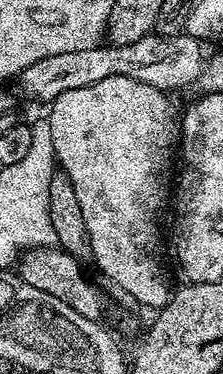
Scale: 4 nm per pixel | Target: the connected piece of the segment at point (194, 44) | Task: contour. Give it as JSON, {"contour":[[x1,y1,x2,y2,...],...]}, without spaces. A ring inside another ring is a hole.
{"contour":[[149,35,125,45,96,43,91,47,62,51,62,55,38,59,38,63,30,63,30,67,23,69,18,78,19,92,24,92,32,101,51,103,58,99,58,95,66,95,66,91,78,91,78,87,90,87,90,83,98,83,114,75,126,75,130,79,138,79,138,83,150,83,150,87,155,89,173,91,191,81,193,84,199,78,206,60,206,53,200,48,201,42,187,35]]}

